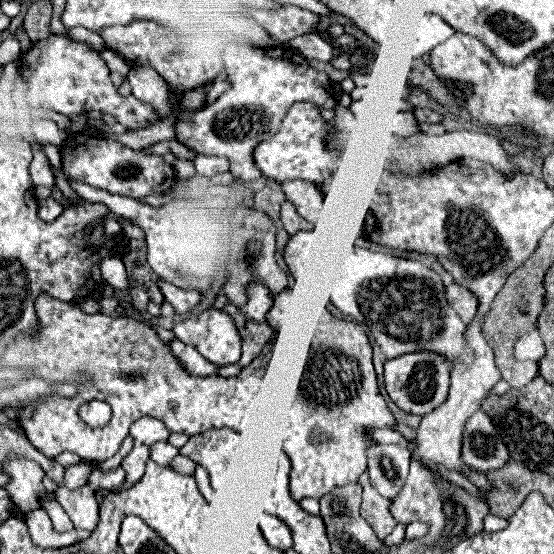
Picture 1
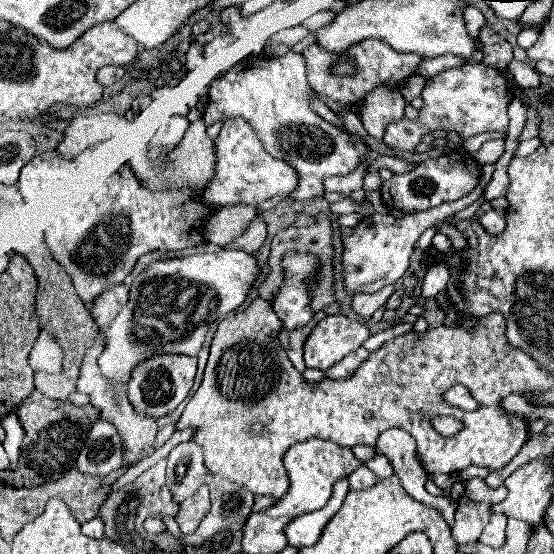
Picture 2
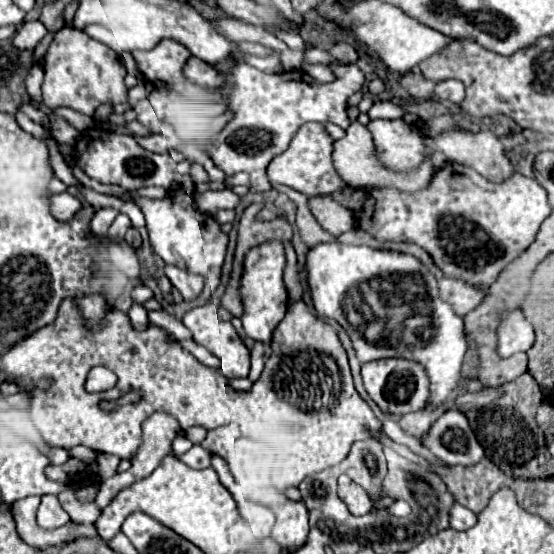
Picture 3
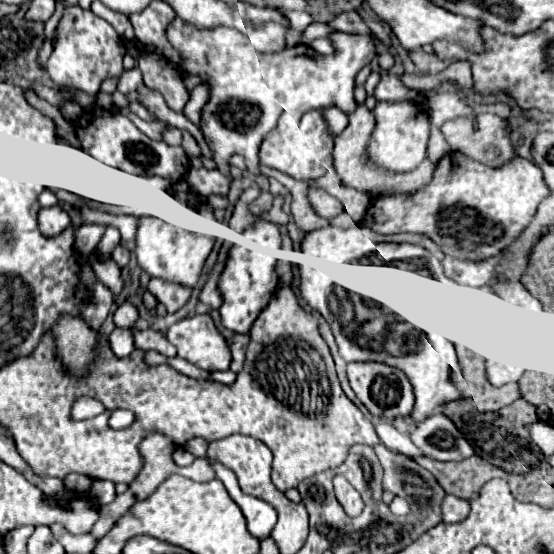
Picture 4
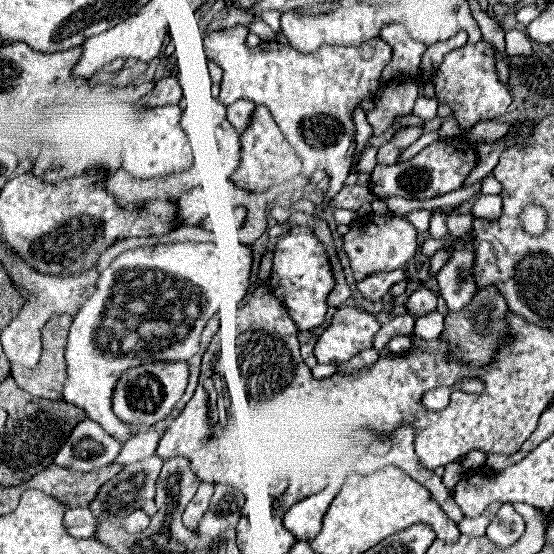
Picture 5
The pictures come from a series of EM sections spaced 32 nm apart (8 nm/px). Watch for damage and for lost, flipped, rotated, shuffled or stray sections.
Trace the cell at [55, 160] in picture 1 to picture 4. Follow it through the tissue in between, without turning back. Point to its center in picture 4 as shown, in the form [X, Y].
[175, 244]

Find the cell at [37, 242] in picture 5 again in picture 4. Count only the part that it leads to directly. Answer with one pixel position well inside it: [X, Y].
[477, 213]

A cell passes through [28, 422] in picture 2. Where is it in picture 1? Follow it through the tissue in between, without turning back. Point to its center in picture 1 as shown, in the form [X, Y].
[527, 419]

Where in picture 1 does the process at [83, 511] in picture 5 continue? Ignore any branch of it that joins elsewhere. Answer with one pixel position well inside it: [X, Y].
[491, 523]

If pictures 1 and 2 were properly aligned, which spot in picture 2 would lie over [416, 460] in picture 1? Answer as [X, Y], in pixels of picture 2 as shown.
[159, 459]

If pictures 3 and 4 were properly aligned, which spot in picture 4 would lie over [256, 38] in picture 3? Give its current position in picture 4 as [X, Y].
[254, 16]

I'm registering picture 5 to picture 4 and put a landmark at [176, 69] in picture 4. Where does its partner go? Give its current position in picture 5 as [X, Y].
[378, 91]

